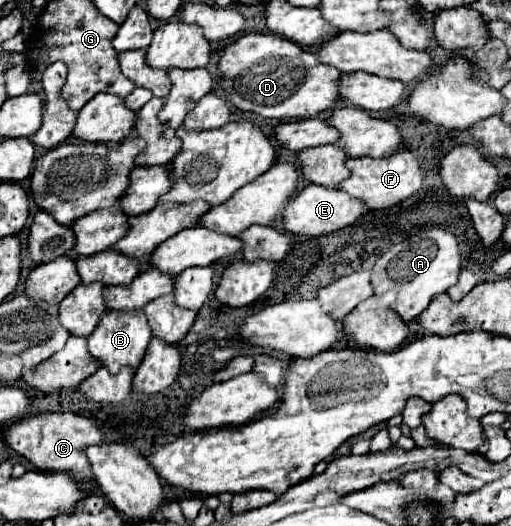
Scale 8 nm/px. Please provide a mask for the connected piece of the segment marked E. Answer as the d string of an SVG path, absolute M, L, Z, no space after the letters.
M306 185L300 193L292 197L284 211L284 227L290 233L306 235L306 237L320 237L320 235L330 235L334 231L340 231L352 223L358 221L366 211L366 203L360 199L350 197L346 191L338 187L322 187L322 185Z

